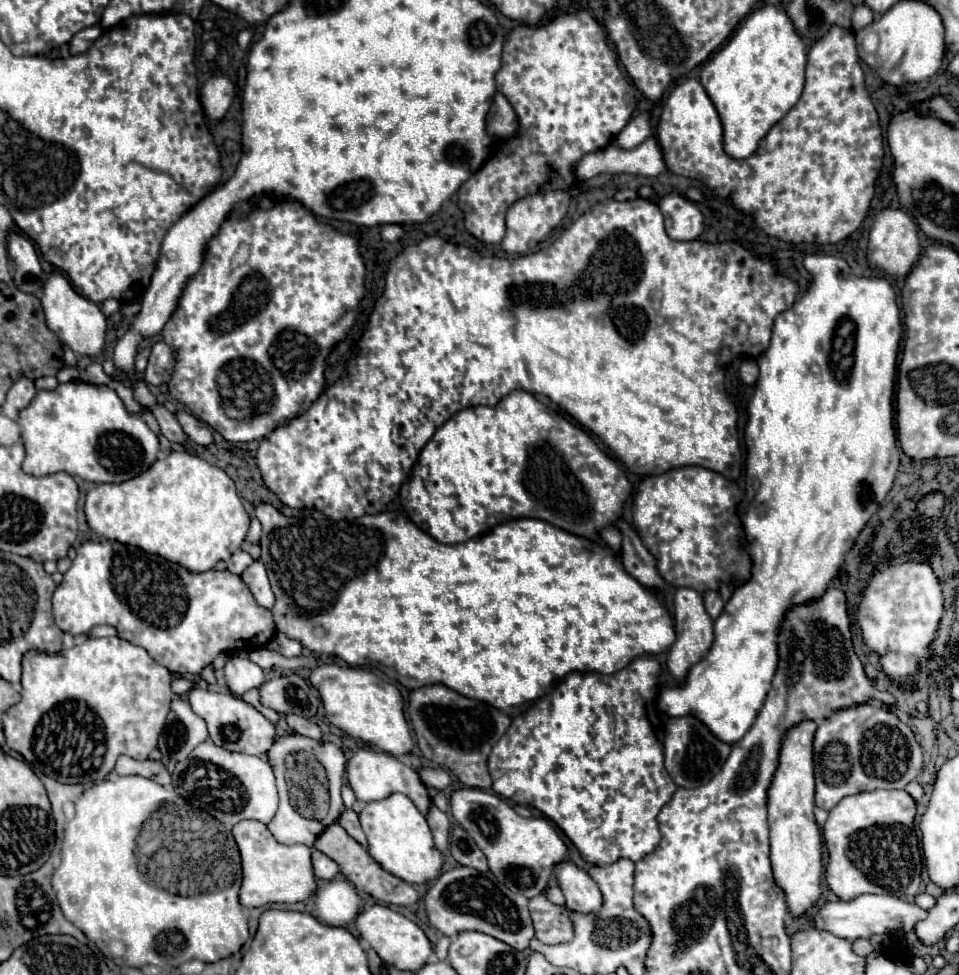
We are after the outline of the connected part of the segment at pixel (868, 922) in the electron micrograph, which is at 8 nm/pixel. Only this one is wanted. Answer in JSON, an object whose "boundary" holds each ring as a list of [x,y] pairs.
{"boundary":[[[861,895],[853,901],[829,901],[825,903],[813,917],[811,923],[819,931],[829,931],[837,937],[845,937],[847,941],[855,941],[859,937],[871,937],[877,933],[885,935],[907,935],[917,921],[925,919],[927,911],[917,907],[915,903],[901,901],[893,895]]]}

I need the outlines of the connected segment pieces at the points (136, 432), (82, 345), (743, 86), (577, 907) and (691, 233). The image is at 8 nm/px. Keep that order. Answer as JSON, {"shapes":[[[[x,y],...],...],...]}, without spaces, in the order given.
{"shapes":[[[[71,381],[57,385],[57,389],[53,391],[39,391],[31,405],[19,413],[17,423],[21,427],[23,443],[27,449],[23,469],[33,477],[45,477],[49,473],[65,471],[91,483],[123,483],[145,473],[145,469],[149,469],[153,461],[157,461],[157,455],[161,451],[159,437],[139,415],[129,413],[119,395],[107,385]]],[[[51,273],[45,287],[42,289],[42,295],[40,298],[41,305],[45,317],[47,317],[47,325],[49,329],[63,341],[71,347],[71,351],[75,355],[87,355],[87,357],[95,357],[103,351],[103,345],[105,345],[105,331],[107,331],[107,321],[105,321],[105,315],[101,313],[101,309],[81,297],[79,293],[75,293],[75,289],[59,273]]],[[[763,5],[749,13],[733,37],[701,69],[701,85],[711,97],[721,123],[725,151],[735,159],[753,155],[769,129],[799,101],[805,83],[805,43],[785,9]]],[[[559,863],[553,869],[557,883],[567,899],[567,907],[577,913],[597,913],[601,909],[601,891],[597,883],[577,865],[573,863]]],[[[665,195],[659,203],[665,217],[665,231],[673,241],[695,241],[703,233],[703,215],[685,197]]]]}

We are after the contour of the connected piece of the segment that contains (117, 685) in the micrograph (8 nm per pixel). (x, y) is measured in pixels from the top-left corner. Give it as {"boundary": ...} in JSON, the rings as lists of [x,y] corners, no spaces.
{"boundary":[[[119,637],[87,639],[81,645],[55,655],[29,651],[23,657],[21,685],[21,701],[9,707],[1,719],[5,743],[9,749],[21,753],[33,769],[61,783],[101,781],[113,771],[119,755],[139,761],[147,759],[157,747],[157,737],[165,725],[169,703],[173,699],[171,673],[149,657],[145,649]]]}

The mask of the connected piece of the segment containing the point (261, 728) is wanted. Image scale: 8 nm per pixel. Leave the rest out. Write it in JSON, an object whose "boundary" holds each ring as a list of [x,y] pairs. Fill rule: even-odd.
{"boundary":[[[191,689],[189,691],[189,703],[191,703],[193,713],[197,713],[209,725],[211,741],[223,749],[259,757],[259,755],[265,755],[277,739],[275,725],[269,719],[265,719],[253,705],[245,703],[241,697],[237,697],[233,693],[227,693],[227,691],[215,693],[215,691],[207,691],[207,689]]]}

